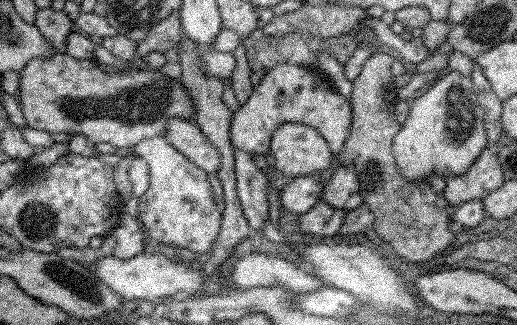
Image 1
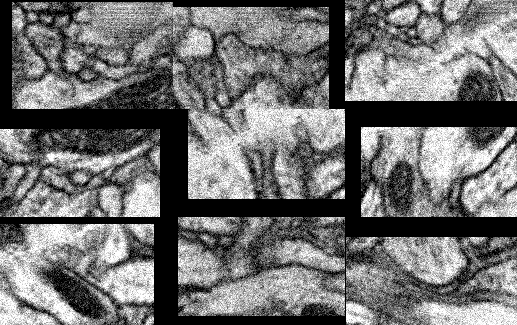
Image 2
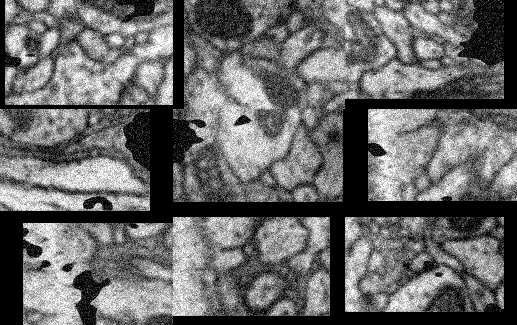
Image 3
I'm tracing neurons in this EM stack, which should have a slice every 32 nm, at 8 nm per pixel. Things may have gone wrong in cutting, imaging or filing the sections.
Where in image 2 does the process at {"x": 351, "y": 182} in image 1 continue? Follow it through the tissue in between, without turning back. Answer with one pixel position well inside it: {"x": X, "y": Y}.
{"x": 371, "y": 211}

